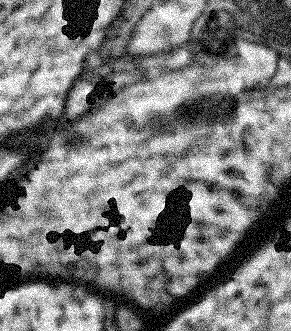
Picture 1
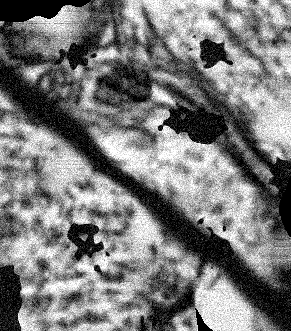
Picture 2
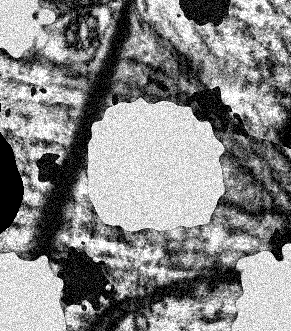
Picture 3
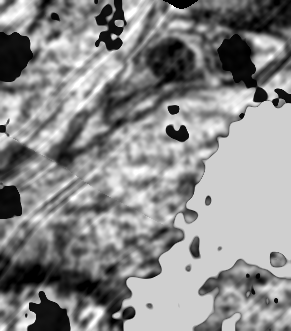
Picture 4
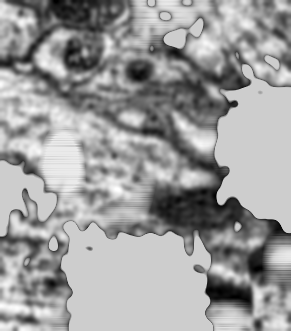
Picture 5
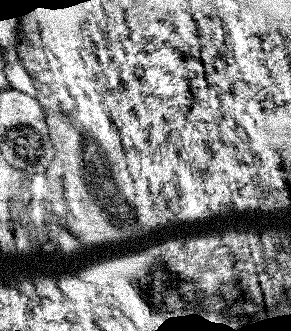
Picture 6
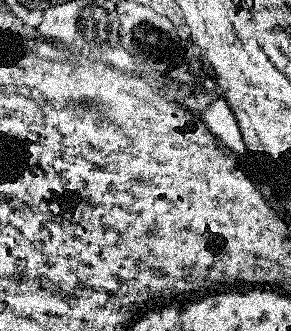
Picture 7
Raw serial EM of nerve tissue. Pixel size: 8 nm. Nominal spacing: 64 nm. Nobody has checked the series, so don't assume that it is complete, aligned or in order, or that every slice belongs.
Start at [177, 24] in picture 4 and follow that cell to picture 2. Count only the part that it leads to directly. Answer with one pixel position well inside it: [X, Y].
[105, 54]

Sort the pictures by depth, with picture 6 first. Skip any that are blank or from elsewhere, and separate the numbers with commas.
6, 1, 7, 4, 2, 3, 5

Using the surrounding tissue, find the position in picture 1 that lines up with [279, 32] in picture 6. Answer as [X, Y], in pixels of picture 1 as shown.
[259, 310]

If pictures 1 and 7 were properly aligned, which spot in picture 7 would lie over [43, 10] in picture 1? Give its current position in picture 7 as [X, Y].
[267, 35]

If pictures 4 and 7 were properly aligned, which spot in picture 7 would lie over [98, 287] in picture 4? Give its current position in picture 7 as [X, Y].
[146, 299]

